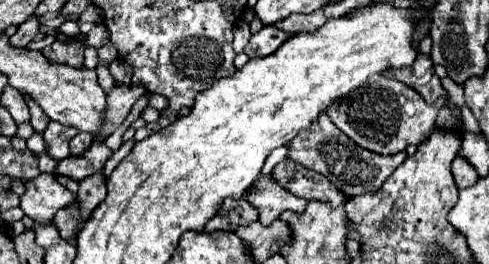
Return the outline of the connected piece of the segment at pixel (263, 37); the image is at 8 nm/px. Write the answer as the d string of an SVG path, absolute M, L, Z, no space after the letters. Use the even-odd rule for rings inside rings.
M262 27L258 33L254 33L244 49L244 53L248 57L266 57L272 51L276 51L280 47L280 43L284 43L284 39L288 39L290 35L276 29L276 27Z

